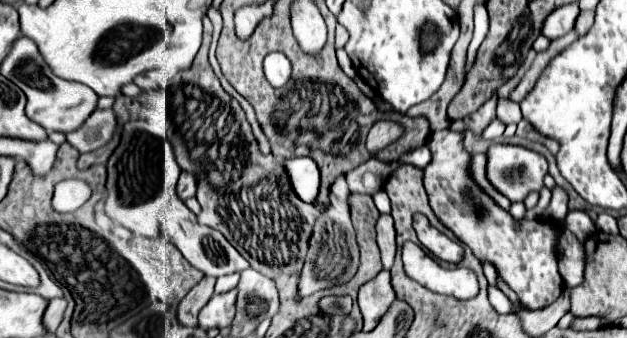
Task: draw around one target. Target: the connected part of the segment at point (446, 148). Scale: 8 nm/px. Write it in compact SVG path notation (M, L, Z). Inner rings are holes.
M441 130L433 132L427 146L431 148L433 160L429 166L425 166L425 190L429 196L429 206L433 214L463 242L467 244L473 254L481 262L491 262L499 276L505 280L505 284L519 296L523 304L529 308L545 308L553 304L565 290L563 278L559 274L559 224L555 222L543 222L543 220L515 220L507 210L503 210L489 194L483 192L483 188L473 180L469 164L471 164L471 154L463 148L463 134L453 132L453 130Z

